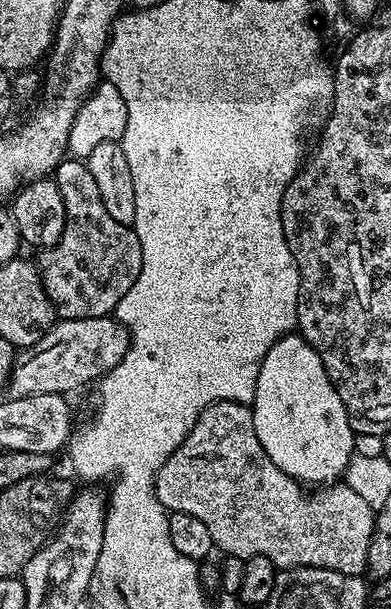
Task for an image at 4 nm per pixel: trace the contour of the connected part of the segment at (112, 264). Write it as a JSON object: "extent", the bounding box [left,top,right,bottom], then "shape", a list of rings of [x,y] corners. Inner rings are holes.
{"extent":[39,157,142,319],"shape":[[[65,157],[64,161],[56,165],[54,180],[58,184],[58,192],[62,192],[66,224],[58,244],[39,251],[39,273],[45,291],[61,319],[107,318],[115,311],[118,300],[130,292],[134,280],[138,280],[138,272],[142,268],[142,244],[132,226],[118,224],[118,220],[106,212],[106,204],[102,204],[102,195],[98,193],[98,184],[90,173],[87,161]]]}

